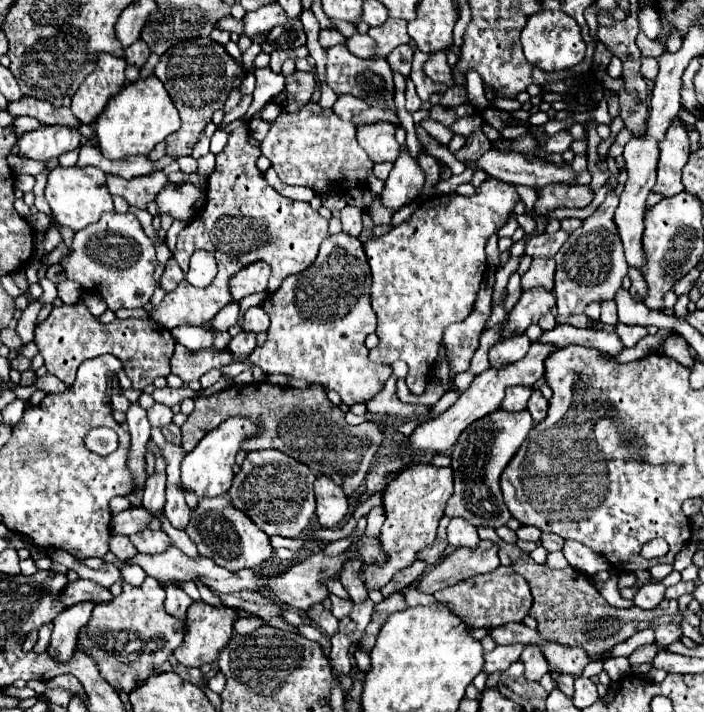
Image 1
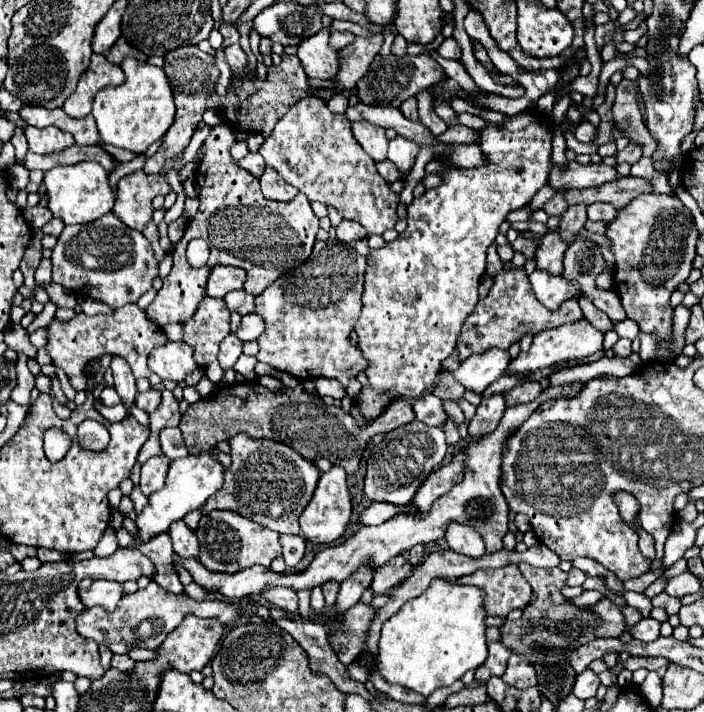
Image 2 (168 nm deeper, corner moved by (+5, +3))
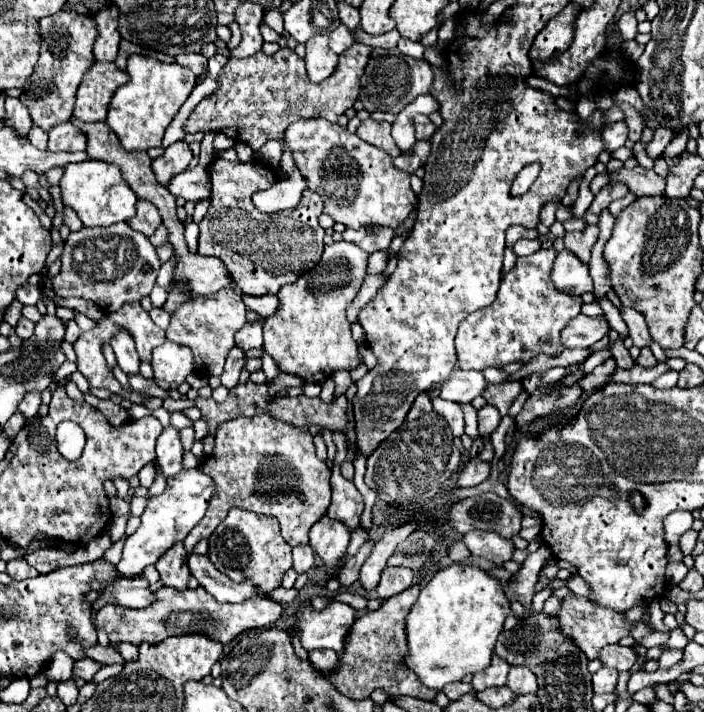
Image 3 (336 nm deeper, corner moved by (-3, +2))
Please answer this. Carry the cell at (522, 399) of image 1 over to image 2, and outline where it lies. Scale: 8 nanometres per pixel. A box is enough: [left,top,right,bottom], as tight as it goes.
[468,395,506,437]

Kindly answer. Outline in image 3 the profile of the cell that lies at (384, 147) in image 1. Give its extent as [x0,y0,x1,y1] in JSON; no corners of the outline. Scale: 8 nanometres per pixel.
[356,118,400,158]

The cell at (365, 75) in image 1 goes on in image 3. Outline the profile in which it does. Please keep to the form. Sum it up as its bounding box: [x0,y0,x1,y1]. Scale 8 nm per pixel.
[306,36,338,82]

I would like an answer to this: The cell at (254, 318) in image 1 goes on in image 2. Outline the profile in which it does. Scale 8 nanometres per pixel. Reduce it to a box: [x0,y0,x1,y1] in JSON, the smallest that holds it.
[236,313,264,341]

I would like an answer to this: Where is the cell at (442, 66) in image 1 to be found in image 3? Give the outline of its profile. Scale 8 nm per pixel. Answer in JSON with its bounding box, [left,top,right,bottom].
[360,48,434,116]

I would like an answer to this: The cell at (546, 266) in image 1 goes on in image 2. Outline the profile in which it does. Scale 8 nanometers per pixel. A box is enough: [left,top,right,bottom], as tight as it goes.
[536,233,570,275]

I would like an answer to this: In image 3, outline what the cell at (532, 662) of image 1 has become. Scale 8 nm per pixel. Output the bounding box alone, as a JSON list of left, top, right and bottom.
[506,666,538,694]

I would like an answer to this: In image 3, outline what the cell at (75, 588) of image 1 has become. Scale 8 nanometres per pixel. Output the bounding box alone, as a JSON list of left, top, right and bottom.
[92,576,154,610]

